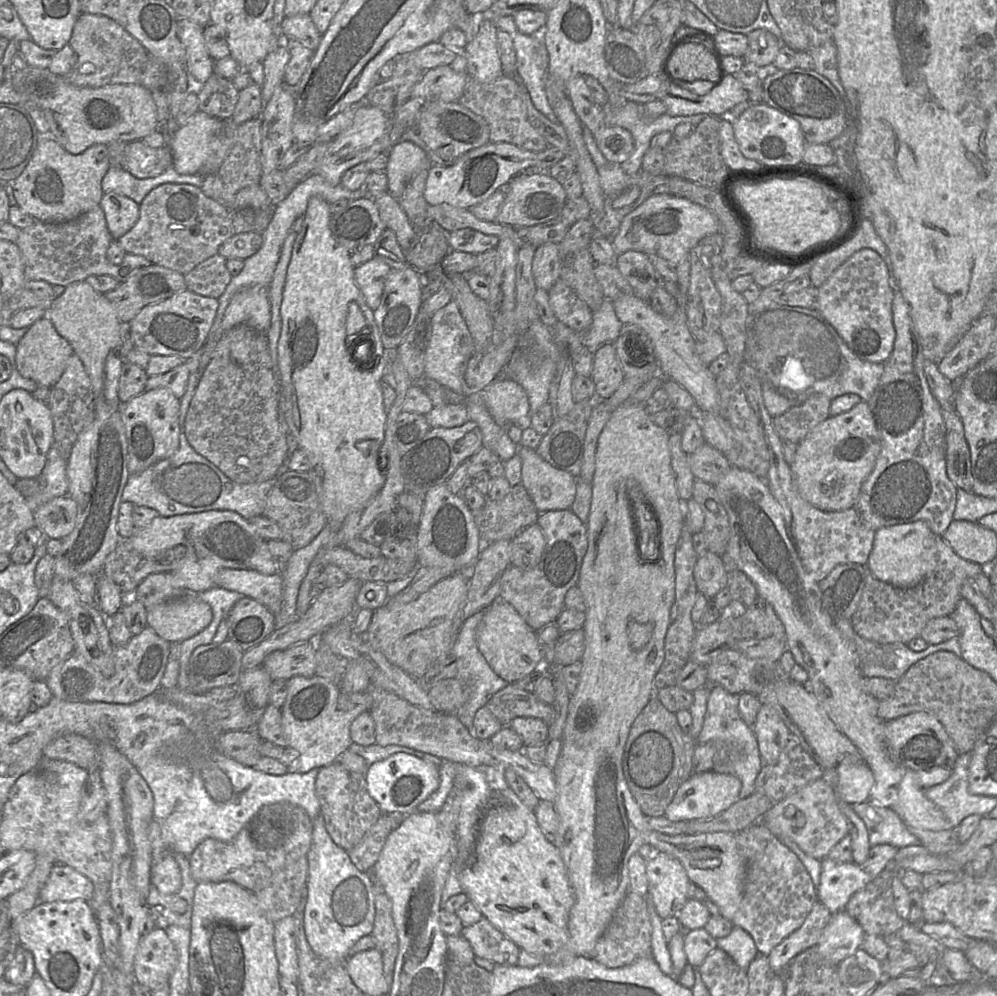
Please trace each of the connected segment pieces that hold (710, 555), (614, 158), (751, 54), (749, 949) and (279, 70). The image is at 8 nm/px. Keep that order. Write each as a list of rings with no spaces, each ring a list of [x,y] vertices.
[[[708,550],[698,559],[693,575],[699,594],[710,601],[730,583],[730,575],[721,556]]]
[[[622,126],[605,128],[593,135],[606,162],[622,163],[634,152],[634,138],[631,132]]]
[[[757,29],[747,35],[748,47],[743,55],[745,64],[759,67],[772,66],[782,42],[765,29]]]
[[[734,926],[729,935],[716,940],[717,948],[724,950],[739,967],[745,970],[758,955],[754,940],[740,927]]]
[[[284,40],[274,52],[264,59],[264,83],[261,88],[262,110],[271,99],[275,88],[282,82],[289,59],[290,50],[287,40]]]

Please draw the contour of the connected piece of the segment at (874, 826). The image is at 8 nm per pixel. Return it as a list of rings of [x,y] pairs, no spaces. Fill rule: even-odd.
[[[873,798],[851,806],[866,826],[871,848],[878,844],[890,844],[898,849],[921,845],[900,816],[888,806],[880,805]]]

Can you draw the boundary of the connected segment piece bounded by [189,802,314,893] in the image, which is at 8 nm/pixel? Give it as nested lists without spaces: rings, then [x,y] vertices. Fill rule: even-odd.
[[[289,802],[265,805],[233,839],[203,840],[189,858],[191,875],[197,883],[232,881],[257,892],[268,885],[275,872],[307,856],[312,843],[313,823],[303,809]]]

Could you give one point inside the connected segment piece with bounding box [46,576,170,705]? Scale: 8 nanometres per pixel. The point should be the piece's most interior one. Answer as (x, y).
(97, 670)

